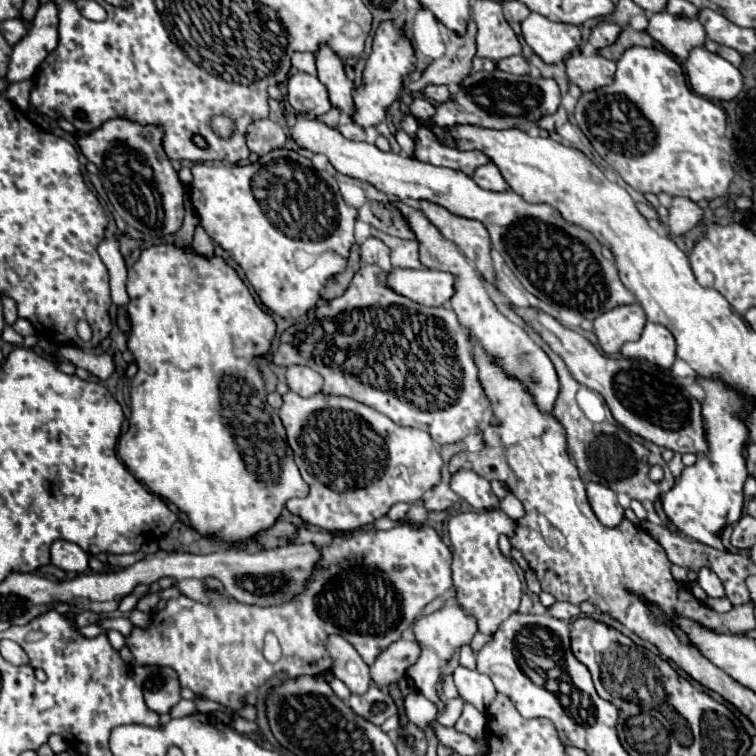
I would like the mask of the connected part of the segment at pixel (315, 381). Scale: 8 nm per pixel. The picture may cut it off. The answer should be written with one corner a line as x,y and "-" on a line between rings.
290,366
286,370
286,382
300,396
314,396
322,388
322,376
306,366

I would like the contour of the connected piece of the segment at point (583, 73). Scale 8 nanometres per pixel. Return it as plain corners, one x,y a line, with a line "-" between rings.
572,54
566,58
566,74
572,84
582,92
592,92
602,86
608,86
616,74
616,62
604,56
584,56

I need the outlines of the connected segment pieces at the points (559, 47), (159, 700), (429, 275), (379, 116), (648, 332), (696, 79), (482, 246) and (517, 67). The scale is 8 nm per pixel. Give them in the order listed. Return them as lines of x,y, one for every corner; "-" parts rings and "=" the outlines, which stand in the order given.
532,12
522,22
522,36
526,44
546,64
562,62
580,44
580,38
582,38
576,26
552,22
538,12
=
136,666
134,682
142,690
146,706
158,714
170,712
180,700
178,674
168,666
=
394,268
386,274
386,284
422,304
422,306
442,306
454,296
454,274
440,270
402,270
=
384,20
378,24
372,36
372,52
366,60
366,68
362,72
362,82
356,88
354,104
356,114
354,122
358,126
376,126
386,118
388,106
398,98
398,92
404,84
404,78
416,70
416,54
412,42
406,38
402,28
396,28
392,20
=
648,322
642,336
636,342
626,342
620,352
626,358
644,358
660,368
670,368
676,358
676,342
668,328
=
692,48
684,68
692,90
710,100
732,100
742,90
740,70
706,48
=
420,202
424,216
440,230
442,236
448,236
450,242
454,242
468,260
474,262
476,270
490,282
494,282
494,270
490,260
490,236
482,222
456,216
448,212
446,208
426,202
=
520,54
502,58
502,60
498,62
498,68
504,70
504,72
510,72
510,74
528,74
528,62
526,62
526,58
520,56

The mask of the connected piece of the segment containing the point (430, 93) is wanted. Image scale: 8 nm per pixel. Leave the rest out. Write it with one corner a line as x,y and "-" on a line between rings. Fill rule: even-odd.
426,86
422,90
422,96
432,102
446,102
450,98
450,92
446,86

